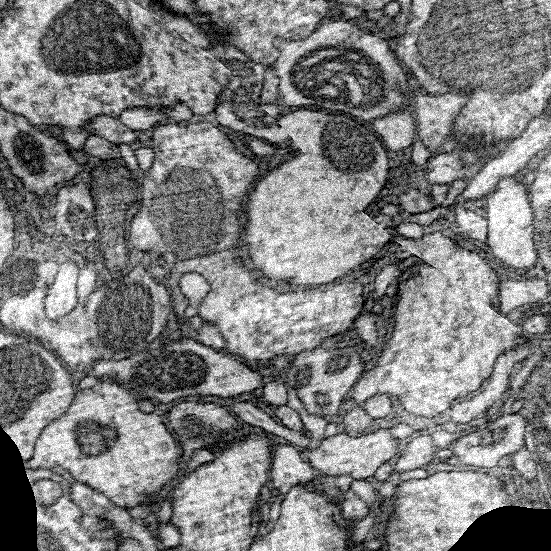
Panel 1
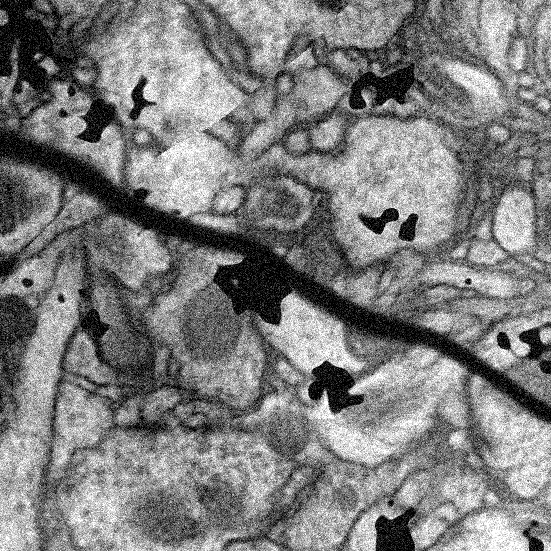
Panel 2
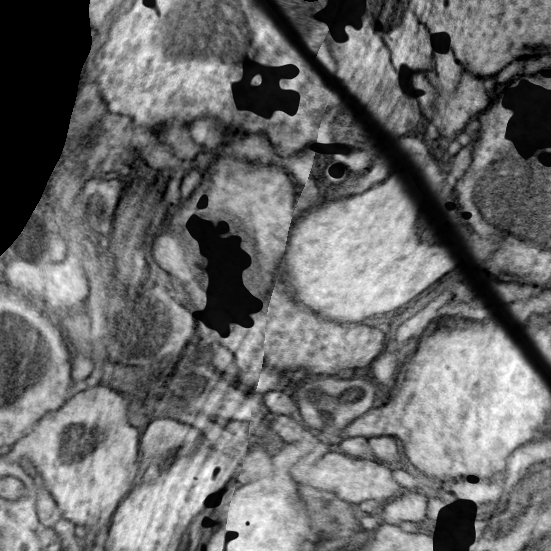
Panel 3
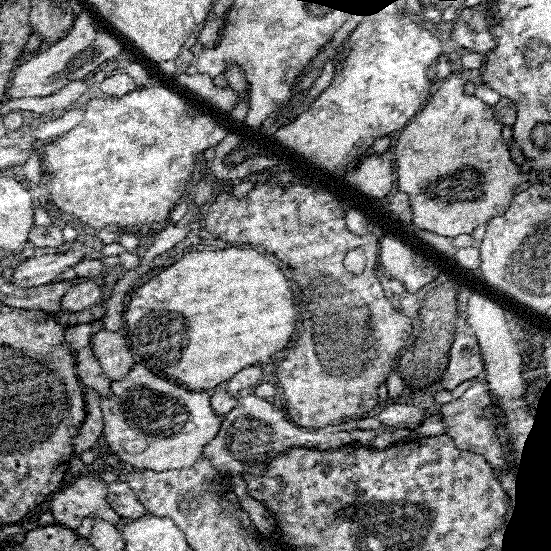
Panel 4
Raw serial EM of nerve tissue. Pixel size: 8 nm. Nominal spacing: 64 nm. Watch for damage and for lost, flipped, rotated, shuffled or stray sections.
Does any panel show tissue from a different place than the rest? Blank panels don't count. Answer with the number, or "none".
none

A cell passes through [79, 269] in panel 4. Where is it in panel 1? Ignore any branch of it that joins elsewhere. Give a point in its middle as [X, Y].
[411, 199]

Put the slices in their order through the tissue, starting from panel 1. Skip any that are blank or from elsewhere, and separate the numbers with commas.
1, 3, 4, 2

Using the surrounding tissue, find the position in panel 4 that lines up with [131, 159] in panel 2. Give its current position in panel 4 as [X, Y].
[387, 166]

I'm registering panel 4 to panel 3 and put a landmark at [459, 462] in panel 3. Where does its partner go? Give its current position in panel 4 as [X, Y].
[131, 106]

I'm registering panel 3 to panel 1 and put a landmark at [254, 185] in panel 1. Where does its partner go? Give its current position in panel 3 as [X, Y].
[304, 210]

